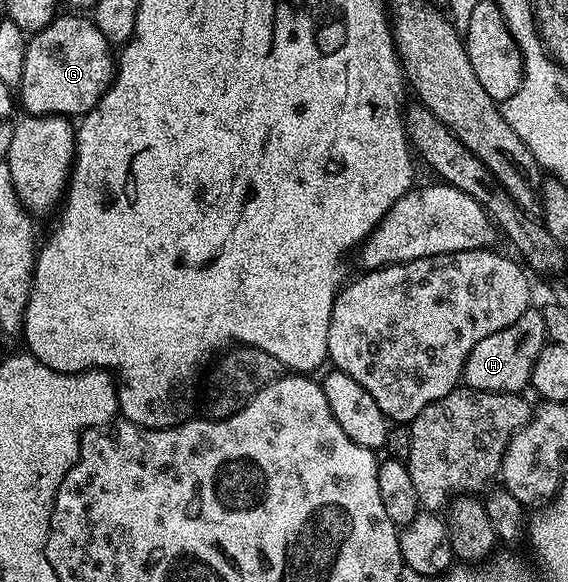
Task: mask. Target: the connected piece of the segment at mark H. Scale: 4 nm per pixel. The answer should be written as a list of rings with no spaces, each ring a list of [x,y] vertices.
[[[535,307],[528,309],[509,327],[493,331],[486,339],[481,339],[465,359],[462,384],[469,389],[489,391],[490,393],[524,392],[531,384],[531,372],[537,363],[537,355],[548,344],[547,328],[542,312]]]

